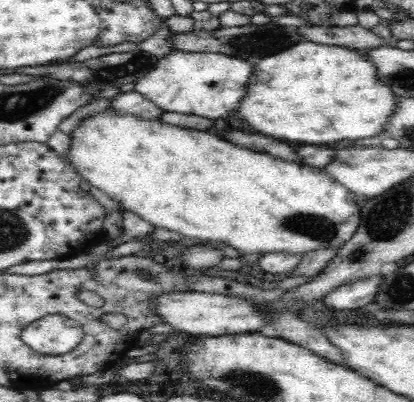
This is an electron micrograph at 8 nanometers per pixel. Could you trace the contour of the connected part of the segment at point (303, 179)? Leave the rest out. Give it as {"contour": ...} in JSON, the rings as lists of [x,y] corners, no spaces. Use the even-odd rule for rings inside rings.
{"contour":[[[122,111],[122,114],[106,114],[102,112],[100,116],[92,116],[88,120],[84,120],[74,132],[72,132],[72,150],[68,154],[70,167],[80,175],[84,180],[84,184],[92,184],[96,188],[100,188],[102,192],[108,195],[112,200],[119,202],[127,211],[138,214],[140,218],[150,222],[152,226],[166,228],[172,232],[178,232],[182,236],[188,238],[199,238],[209,242],[224,242],[228,246],[232,246],[246,254],[269,254],[268,252],[302,252],[304,255],[321,247],[336,248],[342,246],[349,238],[356,234],[357,225],[361,220],[361,208],[356,205],[355,195],[350,193],[342,184],[334,179],[330,179],[324,170],[311,167],[307,164],[294,164],[286,160],[269,156],[268,154],[260,154],[250,149],[241,148],[234,145],[230,141],[226,141],[220,137],[212,136],[207,131],[198,129],[184,129],[180,126],[160,122],[156,119],[147,119],[134,115],[132,112]]]}

